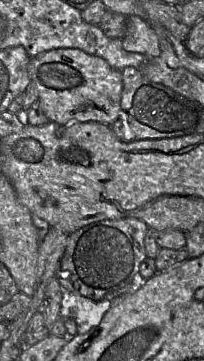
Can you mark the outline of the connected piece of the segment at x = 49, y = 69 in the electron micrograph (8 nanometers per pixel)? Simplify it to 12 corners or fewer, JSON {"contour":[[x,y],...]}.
{"contour":[[59,48],[30,58],[49,121],[117,120],[122,74]]}

